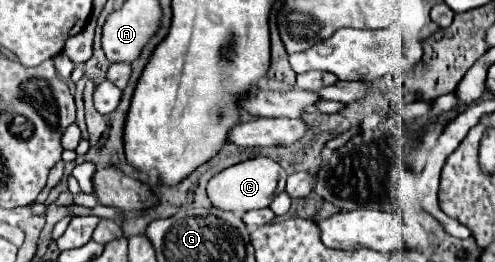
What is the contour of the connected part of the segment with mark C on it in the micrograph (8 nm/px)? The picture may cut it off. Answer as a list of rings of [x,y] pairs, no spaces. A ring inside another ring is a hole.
[[[257,156],[245,162],[239,162],[223,172],[219,172],[217,176],[213,176],[207,184],[207,196],[213,204],[213,208],[219,210],[229,210],[229,212],[249,212],[249,210],[259,210],[259,208],[267,208],[277,192],[279,186],[279,178],[281,178],[281,166],[265,156]]]

